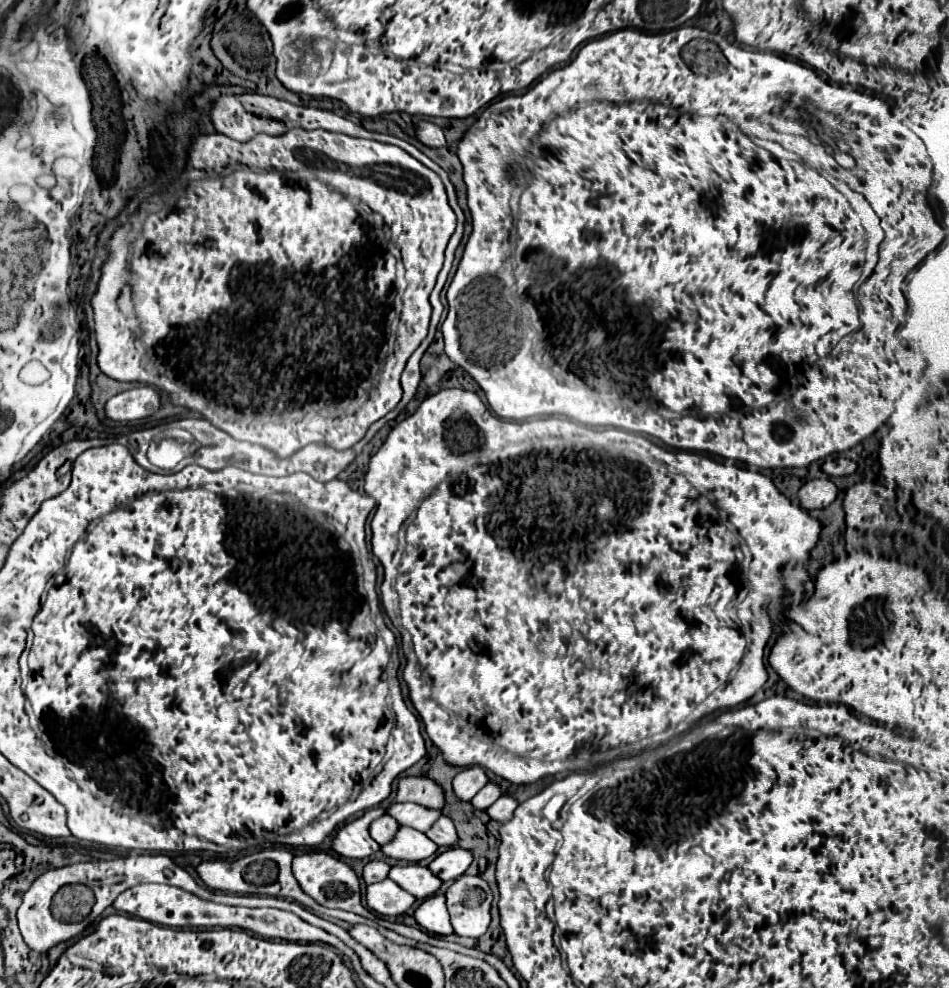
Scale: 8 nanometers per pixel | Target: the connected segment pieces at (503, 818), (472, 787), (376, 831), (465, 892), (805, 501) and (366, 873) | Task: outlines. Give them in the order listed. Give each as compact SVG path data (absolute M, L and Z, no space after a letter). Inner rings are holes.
M501 796L497 802L493 802L485 812L489 814L491 820L497 820L497 822L507 822L513 818L513 812L517 808L517 800L511 798L511 796Z
M471 766L461 770L455 778L453 778L453 792L459 800L469 802L485 784L487 784L487 776L479 766Z
M383 814L381 818L377 818L377 820L369 826L369 832L371 832L371 838L373 838L379 846L383 846L383 844L387 844L387 842L395 836L397 828L399 828L399 824L395 824L395 820L391 820L391 816Z
M459 876L445 892L447 912L457 936L479 938L491 922L491 888L481 876Z
M817 478L805 482L797 492L799 506L805 510L825 508L835 500L835 496L837 496L837 486L829 478Z
M371 860L371 862L365 864L361 878L363 878L365 884L375 884L375 882L387 878L389 868L391 868L391 866L389 866L387 862L383 862L383 860Z

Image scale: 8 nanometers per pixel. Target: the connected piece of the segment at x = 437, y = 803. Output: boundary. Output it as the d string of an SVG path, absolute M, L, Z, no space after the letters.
M407 776L401 778L397 784L395 802L415 802L429 810L441 810L445 798L443 798L443 790L433 780Z

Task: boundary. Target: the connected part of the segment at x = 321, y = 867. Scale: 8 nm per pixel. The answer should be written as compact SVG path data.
M307 852L307 854L299 854L299 856L293 858L291 870L293 870L293 876L295 876L299 888L301 888L307 896L311 896L317 904L321 904L321 906L355 912L355 914L365 916L365 918L377 922L379 926L389 928L389 930L393 930L393 932L397 932L397 934L401 934L401 936L405 936L405 938L413 938L413 940L417 940L417 942L427 942L427 944L431 944L431 946L449 948L449 950L453 950L453 952L463 954L463 946L459 946L459 944L445 942L443 938L431 936L431 934L427 934L427 932L423 932L423 930L419 930L419 928L411 928L411 926L405 926L405 924L381 920L379 916L375 916L373 912L369 912L369 910L361 904L361 880L359 880L359 876L353 872L353 868L351 868L349 864L345 864L345 862L343 862L341 858L337 858L337 856L331 856L331 854L327 854L327 852Z

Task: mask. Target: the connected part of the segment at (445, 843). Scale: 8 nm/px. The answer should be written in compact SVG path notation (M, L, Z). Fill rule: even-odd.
M441 816L433 828L427 832L427 836L431 840L435 840L435 844L439 848L449 848L449 846L455 846L457 844L457 832L455 832L455 824L451 818L447 816Z

